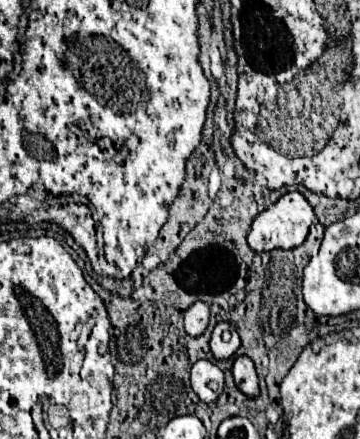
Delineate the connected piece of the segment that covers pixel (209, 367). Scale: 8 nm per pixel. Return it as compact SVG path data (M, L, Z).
M206 359L196 361L192 365L192 389L204 403L212 403L220 395L220 391L212 391L208 387L210 381L216 381L220 389L224 389L224 373L212 361L206 361Z

